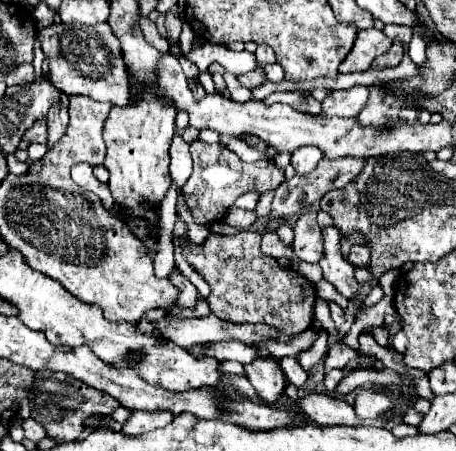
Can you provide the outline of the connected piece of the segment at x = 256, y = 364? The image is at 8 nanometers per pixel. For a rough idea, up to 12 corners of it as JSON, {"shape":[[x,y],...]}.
{"shape":[[255,359],[245,367],[247,379],[265,403],[283,391],[277,361]]}

